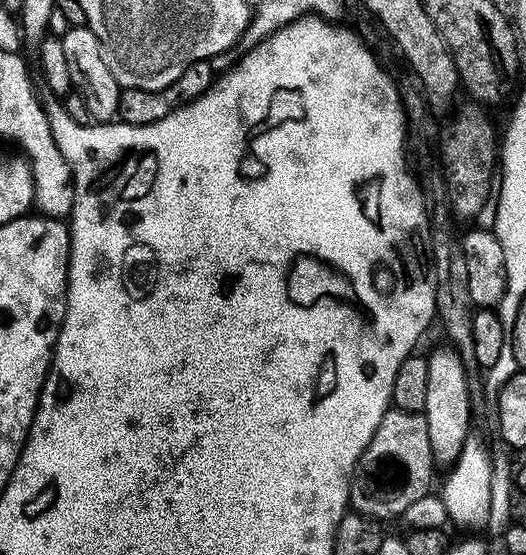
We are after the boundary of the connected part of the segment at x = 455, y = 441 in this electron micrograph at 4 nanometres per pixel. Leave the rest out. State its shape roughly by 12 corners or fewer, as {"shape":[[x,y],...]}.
{"shape":[[455,348],[427,354],[424,418],[437,466],[460,458],[474,416]]}

